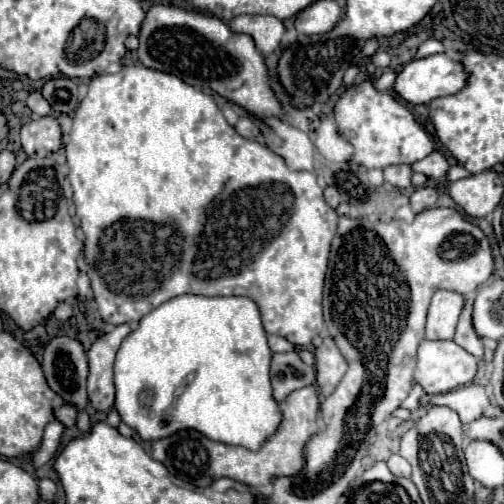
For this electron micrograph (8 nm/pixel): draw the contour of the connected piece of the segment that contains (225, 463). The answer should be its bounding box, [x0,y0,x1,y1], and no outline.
[151,385,319,487]

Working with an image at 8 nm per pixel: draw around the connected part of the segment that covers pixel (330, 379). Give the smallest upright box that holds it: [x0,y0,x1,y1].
[315,337,347,397]

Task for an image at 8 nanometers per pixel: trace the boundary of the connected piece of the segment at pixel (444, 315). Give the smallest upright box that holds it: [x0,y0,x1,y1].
[427,289,465,339]

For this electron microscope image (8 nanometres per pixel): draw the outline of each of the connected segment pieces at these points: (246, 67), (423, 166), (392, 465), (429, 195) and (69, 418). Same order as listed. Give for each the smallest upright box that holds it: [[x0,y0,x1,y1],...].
[[137,3,283,119],[411,151,449,181],[387,455,411,477],[409,187,439,213],[53,405,77,427]]

